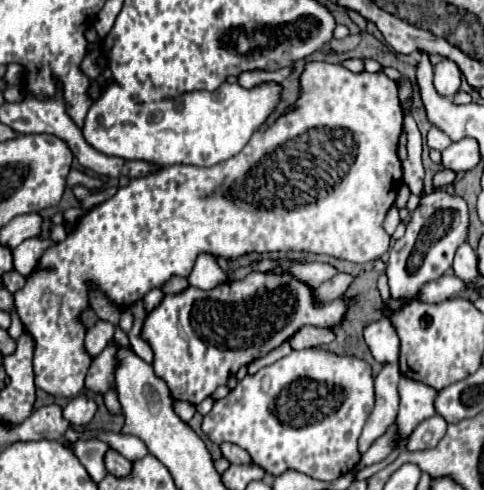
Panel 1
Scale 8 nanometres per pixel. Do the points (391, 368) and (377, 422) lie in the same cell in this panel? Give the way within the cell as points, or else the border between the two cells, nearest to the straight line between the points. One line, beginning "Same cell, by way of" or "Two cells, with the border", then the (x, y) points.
Same cell, by way of (386, 407)

